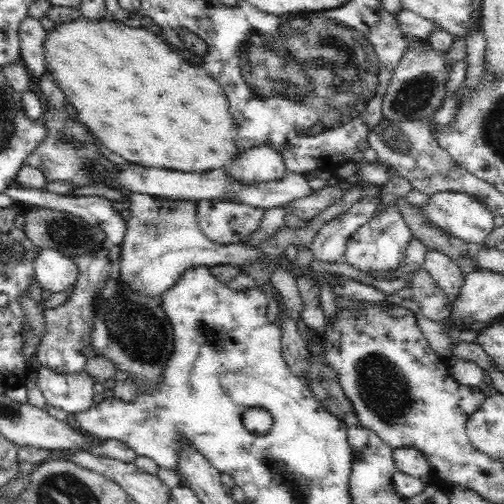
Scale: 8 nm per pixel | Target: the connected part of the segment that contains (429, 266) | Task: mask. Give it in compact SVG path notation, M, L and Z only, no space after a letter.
M430 250L425 254L422 268L426 269L444 294L451 300L458 300L464 284L464 273L445 254Z

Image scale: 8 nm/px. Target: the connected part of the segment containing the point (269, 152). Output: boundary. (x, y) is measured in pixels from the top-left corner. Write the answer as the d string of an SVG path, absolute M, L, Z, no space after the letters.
M259 144L245 150L226 173L238 177L244 183L277 181L287 171L284 156L274 145Z

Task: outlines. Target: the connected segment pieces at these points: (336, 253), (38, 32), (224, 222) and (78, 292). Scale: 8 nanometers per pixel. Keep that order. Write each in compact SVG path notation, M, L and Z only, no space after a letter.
M380 195L376 198L366 198L354 204L350 210L340 214L338 218L322 225L312 244L308 247L314 262L336 264L343 262L348 240L356 234L360 226L364 226L374 218L380 204Z
M28 16L19 27L21 57L33 80L40 80L46 74L46 43L49 32L40 21Z
M202 200L195 203L197 226L211 241L227 248L245 242L260 228L265 209L237 202Z
M102 248L94 254L84 254L76 262L78 278L72 293L60 306L45 310L46 336L42 337L42 342L35 352L38 365L45 366L56 374L64 376L76 376L76 374L85 372L84 366L89 356L87 330L92 318L92 299L100 289L103 289L103 282L107 280L112 267L110 257L108 257L108 248Z

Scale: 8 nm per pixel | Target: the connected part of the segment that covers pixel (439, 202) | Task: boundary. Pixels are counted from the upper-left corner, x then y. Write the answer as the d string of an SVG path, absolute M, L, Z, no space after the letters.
M440 191L430 195L429 198L428 203L420 209L430 219L430 223L464 240L467 244L484 245L485 240L495 228L494 214L490 211L490 207L474 195L462 191Z

